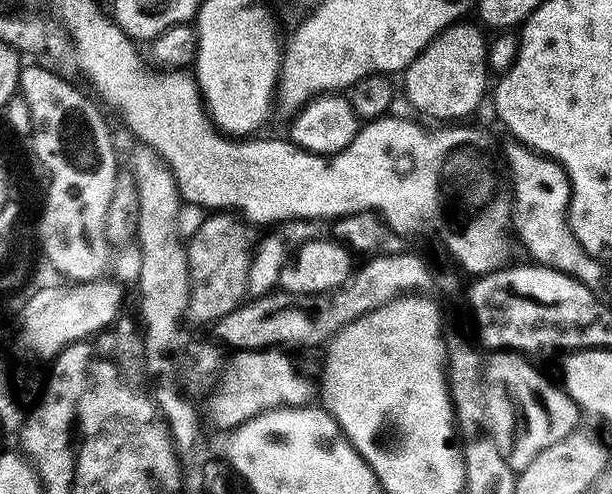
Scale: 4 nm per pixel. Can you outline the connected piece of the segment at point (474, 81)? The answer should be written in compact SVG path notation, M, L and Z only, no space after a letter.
M458 21L453 24L453 26L447 28L447 30L441 32L440 35L436 35L430 43L428 43L424 49L419 53L419 57L415 57L415 61L411 61L411 65L406 67L403 72L403 78L405 78L405 91L403 87L403 95L409 98L409 103L417 111L422 111L425 115L430 115L431 118L437 119L433 121L461 121L464 115L469 115L477 106L481 103L481 98L486 98L487 88L490 86L489 83L489 47L485 44L485 39L481 34L483 34L482 28L478 26L476 22L469 23L470 21Z

